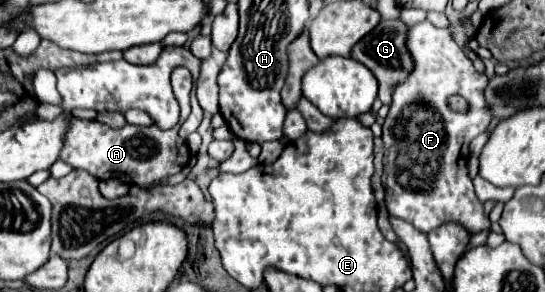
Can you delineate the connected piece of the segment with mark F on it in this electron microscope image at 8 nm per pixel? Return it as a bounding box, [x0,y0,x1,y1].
[382,20,492,234]

